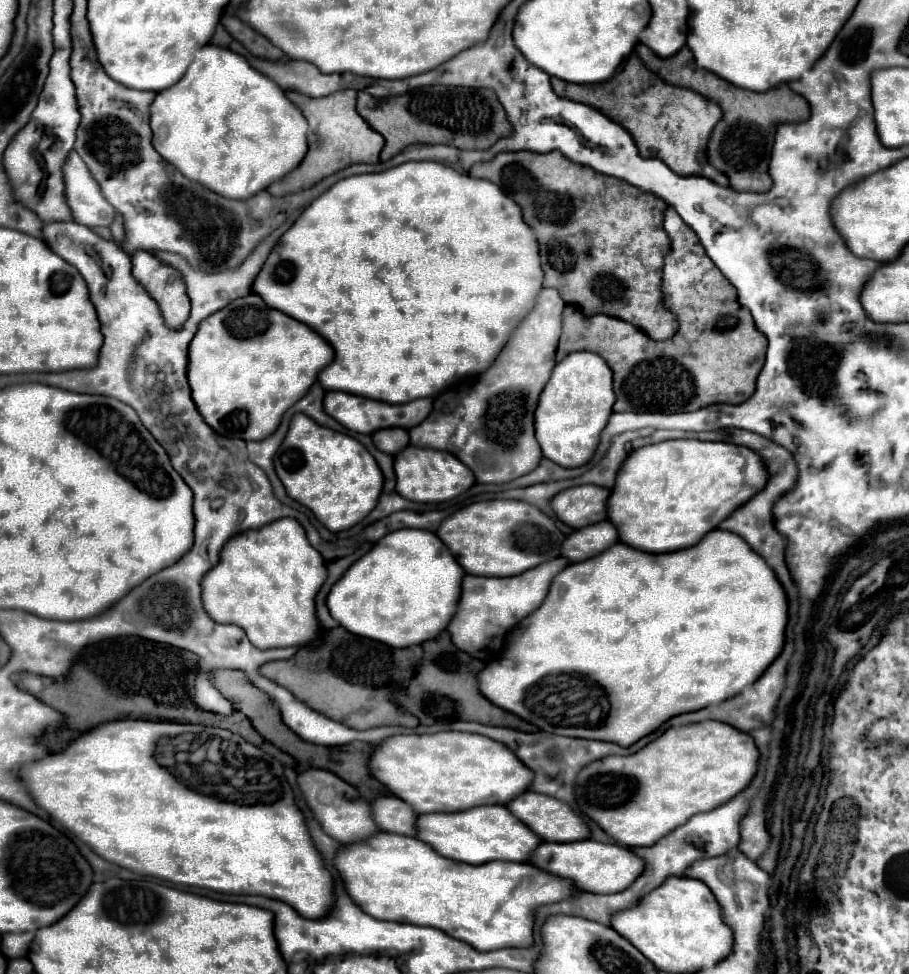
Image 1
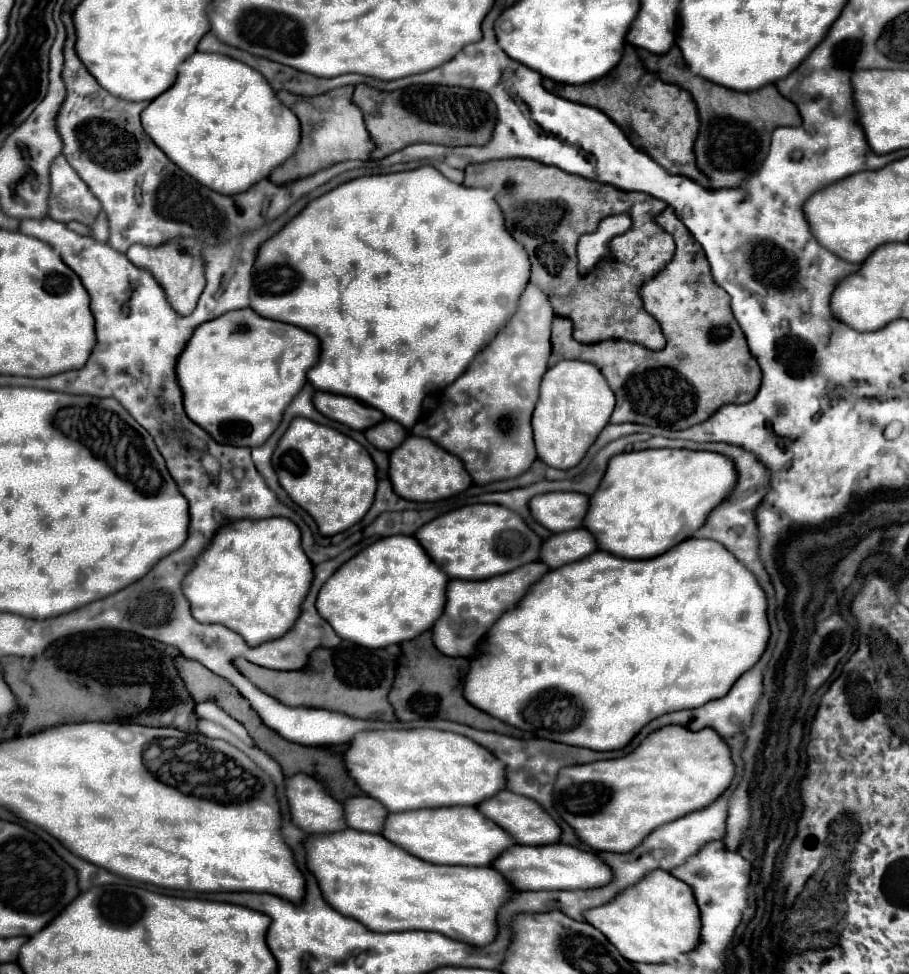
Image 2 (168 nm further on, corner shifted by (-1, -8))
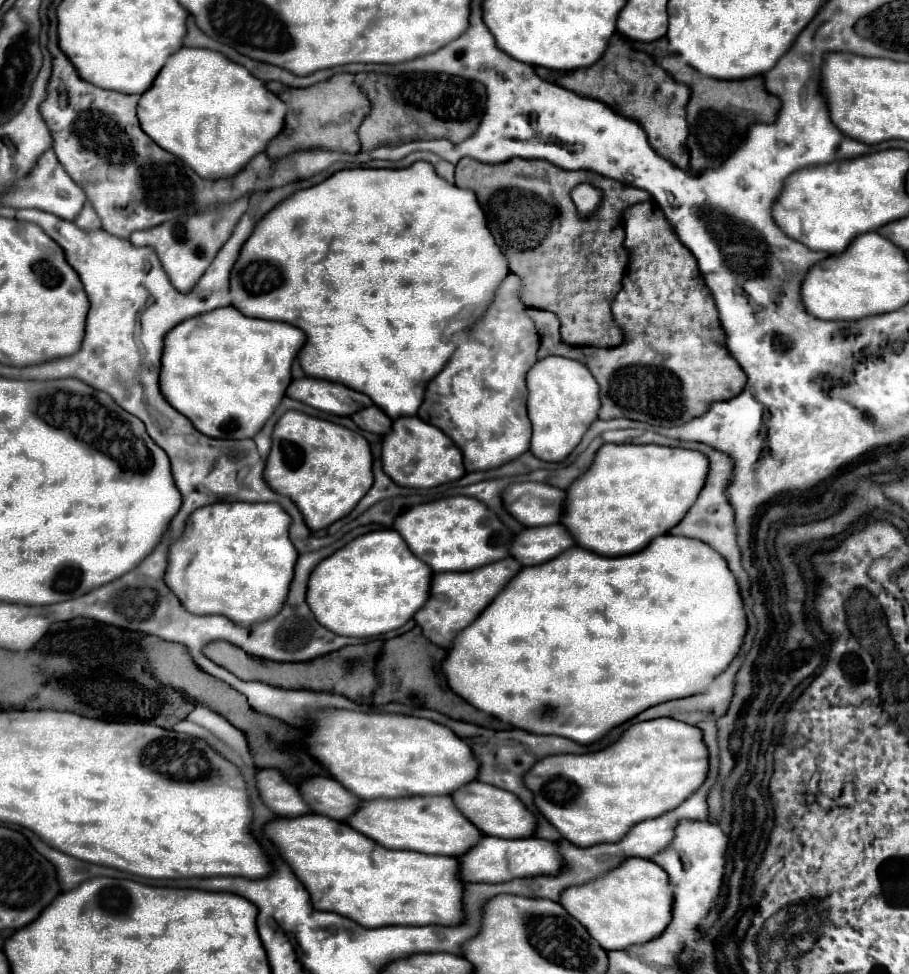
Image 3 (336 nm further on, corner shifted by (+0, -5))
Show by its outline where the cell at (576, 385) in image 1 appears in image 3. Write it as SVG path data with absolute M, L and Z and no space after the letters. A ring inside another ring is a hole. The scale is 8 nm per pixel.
M546 357L528 371L528 417L532 421L530 453L542 461L560 463L582 441L584 433L598 419L600 387L590 369L574 359Z

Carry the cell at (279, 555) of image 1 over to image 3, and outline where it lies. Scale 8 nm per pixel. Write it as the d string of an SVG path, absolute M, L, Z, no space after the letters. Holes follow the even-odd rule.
M218 503L198 511L188 521L184 535L170 547L166 585L182 601L186 611L194 615L224 615L240 627L250 627L266 621L282 611L298 551L290 541L292 517L278 503Z

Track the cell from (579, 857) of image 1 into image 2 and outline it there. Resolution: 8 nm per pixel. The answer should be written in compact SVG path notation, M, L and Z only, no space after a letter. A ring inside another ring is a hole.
M515 844L511 852L503 852L495 864L491 864L515 890L587 890L599 888L611 880L611 870L593 852L579 850L567 844L545 846L521 846Z

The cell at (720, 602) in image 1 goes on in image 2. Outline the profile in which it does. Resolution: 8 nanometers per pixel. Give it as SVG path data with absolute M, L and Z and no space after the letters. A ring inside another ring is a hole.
M687 538L683 540L683 544L677 544L663 556L655 556L649 560L625 560L599 550L595 552L595 556L587 556L587 560L577 560L575 564L549 570L547 576L539 578L529 588L527 596L523 596L523 600L515 608L511 608L511 612L505 612L495 622L495 628L491 628L491 632L483 636L475 654L471 656L471 666L465 678L463 696L475 708L503 720L505 724L531 732L539 738L547 738L571 746L583 746L591 750L619 750L649 720L667 712L697 708L701 704L707 704L709 700L723 698L731 690L731 684L743 672L747 672L767 648L769 624L765 612L767 612L767 598L761 586L757 584L755 576L747 572L747 568L739 564L739 560L735 560L735 556L731 556L731 552L727 552L727 548L723 548L715 540Z

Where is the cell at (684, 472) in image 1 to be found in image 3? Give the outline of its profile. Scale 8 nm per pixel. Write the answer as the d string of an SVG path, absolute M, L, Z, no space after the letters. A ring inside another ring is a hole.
M602 445L596 453L596 459L592 463L592 467L588 469L588 473L584 473L578 481L574 481L570 487L568 487L568 497L566 497L566 521L562 517L562 525L566 525L566 529L570 529L570 533L574 533L576 541L580 547L584 549L590 549L598 555L604 555L604 557L620 557L620 555L632 555L632 553L638 553L642 551L646 545L650 545L650 541L654 541L656 537L660 535L666 535L672 527L676 527L684 515L688 513L690 505L694 505L694 501L698 499L698 493L704 489L704 483L706 483L706 477L710 473L710 461L706 459L704 453L700 451L690 451L690 449L680 449L680 447L662 447L662 445Z

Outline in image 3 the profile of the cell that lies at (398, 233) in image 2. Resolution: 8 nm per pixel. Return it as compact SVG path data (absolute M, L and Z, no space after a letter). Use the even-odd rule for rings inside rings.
M416 161L406 169L392 169L392 171L390 169L344 169L334 173L328 181L316 187L296 191L292 197L288 197L276 209L272 209L254 227L250 241L242 247L240 259L234 265L230 277L230 293L232 293L232 305L240 309L244 315L284 321L294 327L300 327L306 333L306 345L298 353L298 361L308 377L326 379L326 381L352 387L368 395L390 419L398 419L398 417L416 415L424 399L424 389L428 381L434 379L454 355L456 349L454 337L470 331L474 323L486 313L486 309L494 301L496 289L506 279L508 273L510 273L508 259L502 253L502 249L496 245L494 235L488 229L486 213L482 211L474 191L450 185L448 181L436 175L434 167L428 161Z

